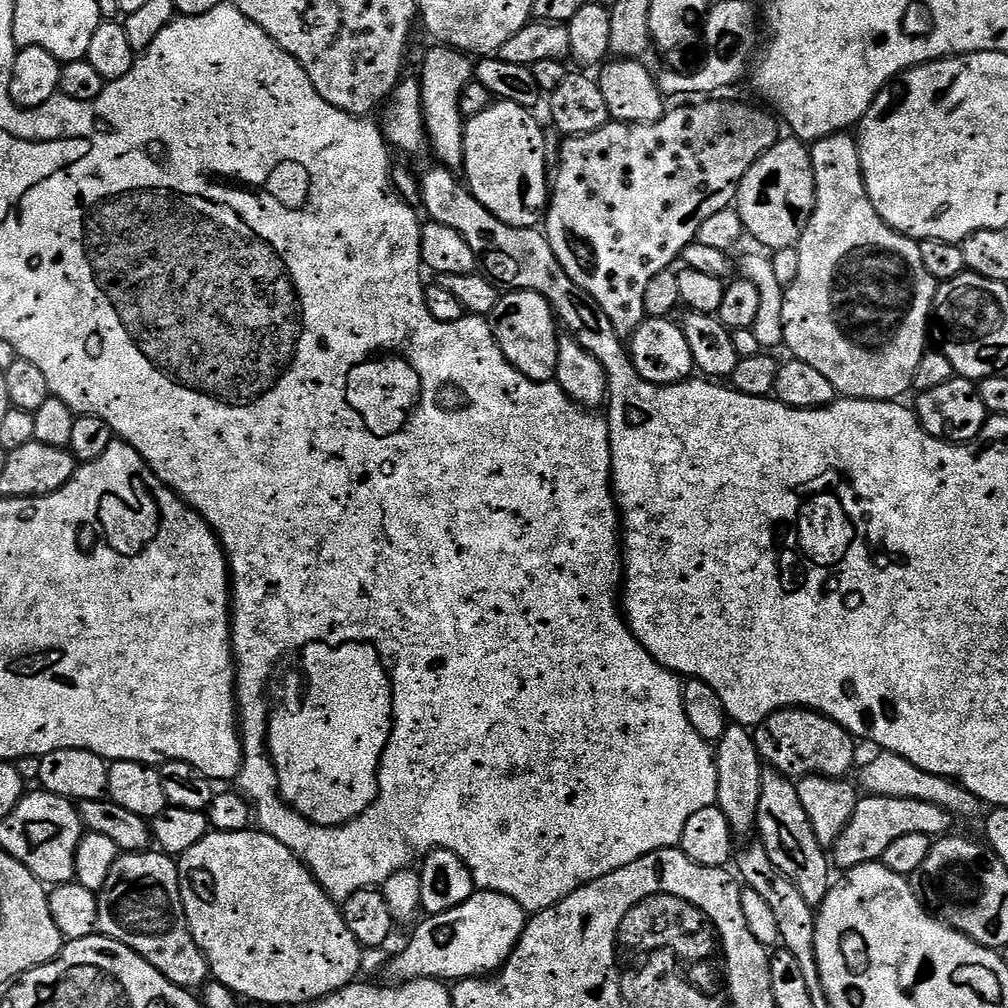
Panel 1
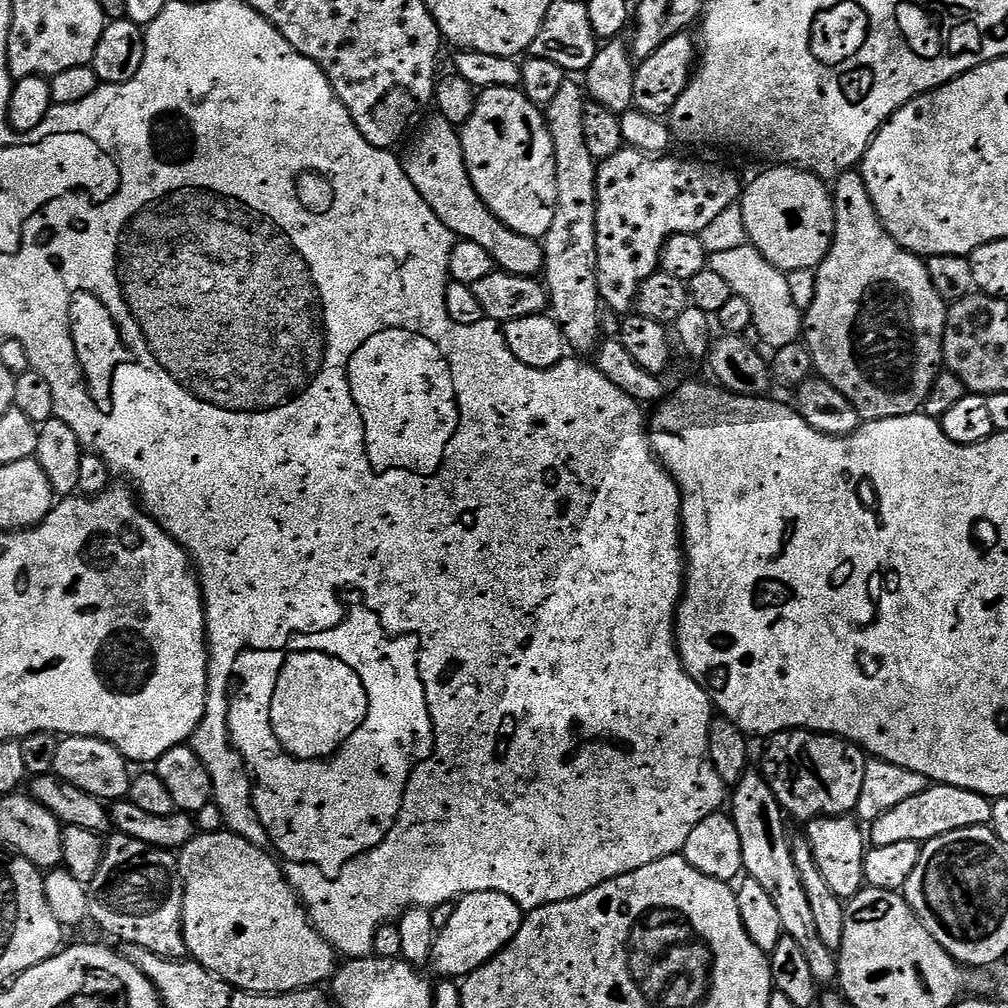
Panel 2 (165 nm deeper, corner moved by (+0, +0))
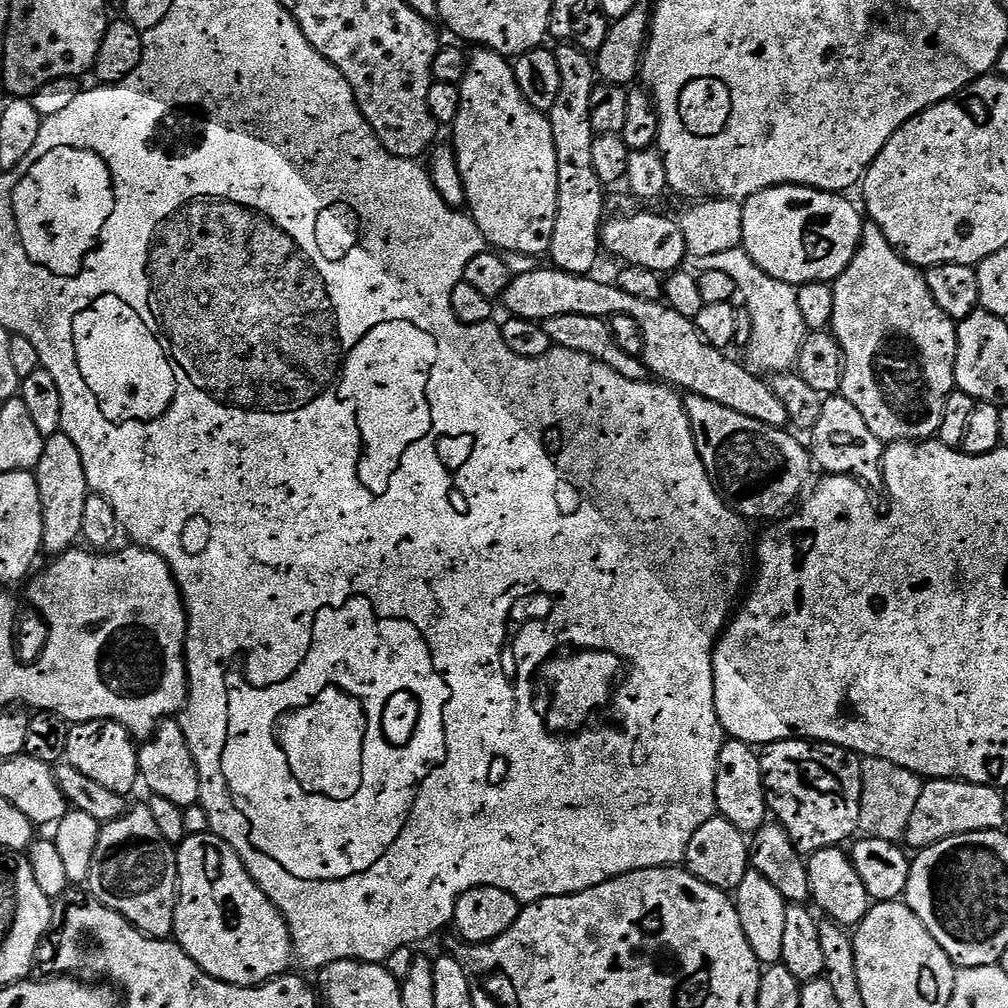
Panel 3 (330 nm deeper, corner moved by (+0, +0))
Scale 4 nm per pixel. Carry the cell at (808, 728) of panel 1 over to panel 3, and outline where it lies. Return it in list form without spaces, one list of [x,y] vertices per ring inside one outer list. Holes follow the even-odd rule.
[[[779,740],[763,749],[760,769],[764,775],[768,811],[774,817],[775,823],[783,824],[786,834],[792,839],[792,845],[801,854],[835,848],[843,845],[843,840],[851,841],[857,835],[862,810],[864,773],[864,760],[857,753],[837,744],[823,744],[821,740]]]

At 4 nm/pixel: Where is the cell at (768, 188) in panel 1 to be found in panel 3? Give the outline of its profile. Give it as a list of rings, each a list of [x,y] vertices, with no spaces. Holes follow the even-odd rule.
[[[779,184],[777,188],[764,188],[749,200],[743,201],[742,246],[750,258],[754,258],[756,265],[766,270],[770,278],[778,278],[778,282],[793,286],[834,282],[843,274],[846,266],[850,266],[866,223],[861,209],[856,209],[848,198],[844,194],[820,192],[816,188],[804,188],[800,184]]]

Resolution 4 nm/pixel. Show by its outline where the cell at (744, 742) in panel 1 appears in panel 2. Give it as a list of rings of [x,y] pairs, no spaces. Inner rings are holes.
[[[745,772],[743,778],[731,789],[730,815],[734,826],[738,826],[738,838],[742,842],[744,872],[751,880],[758,882],[758,886],[762,886],[766,894],[770,894],[782,918],[784,935],[794,938],[794,942],[798,942],[798,946],[805,952],[817,985],[835,985],[840,979],[837,953],[828,948],[818,935],[810,901],[806,898],[806,890],[802,886],[802,878],[798,878],[798,866],[794,866],[790,831],[788,832],[787,826],[784,825],[786,813],[778,798],[774,798],[774,790],[770,790],[763,772]]]

